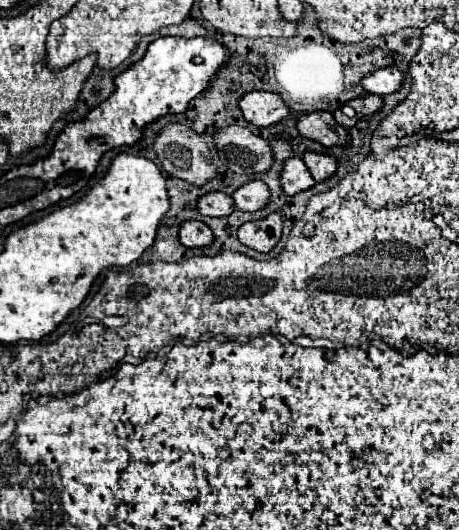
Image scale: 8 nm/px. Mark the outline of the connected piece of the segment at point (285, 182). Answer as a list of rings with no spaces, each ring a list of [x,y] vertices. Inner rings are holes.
[[[289,157],[283,163],[283,171],[281,171],[279,181],[281,181],[281,189],[287,197],[309,189],[315,183],[309,169],[305,167],[305,163],[299,157]]]

